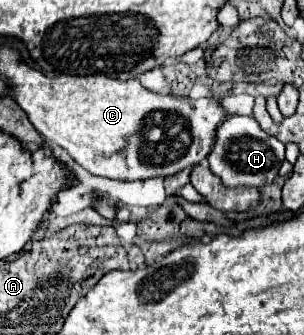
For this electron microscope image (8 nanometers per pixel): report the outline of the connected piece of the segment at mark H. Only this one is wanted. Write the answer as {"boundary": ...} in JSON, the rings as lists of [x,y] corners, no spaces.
{"boundary":[[[228,115],[216,131],[214,147],[208,155],[208,165],[220,177],[224,187],[262,187],[274,181],[284,161],[284,145],[276,137],[266,135],[254,117]]]}

